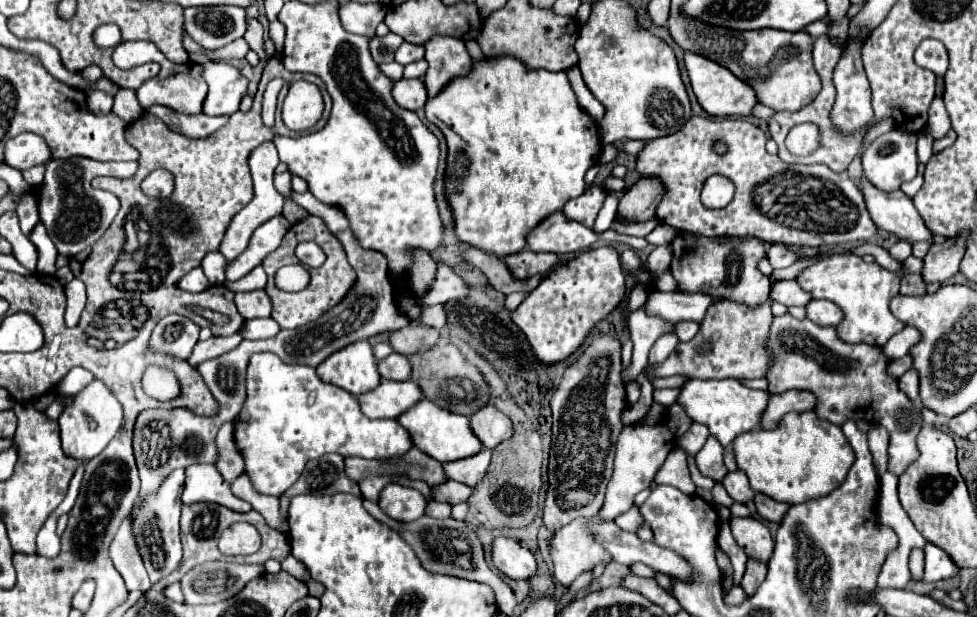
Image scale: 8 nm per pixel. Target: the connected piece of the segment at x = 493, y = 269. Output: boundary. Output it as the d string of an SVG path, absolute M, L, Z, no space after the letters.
M465 250L461 254L463 264L473 264L477 268L481 268L489 282L495 286L495 290L503 292L503 294L511 294L511 292L531 292L539 286L541 278L527 278L525 282L517 282L509 270L505 270L505 264L497 258L489 258L489 254L481 254L481 250Z

